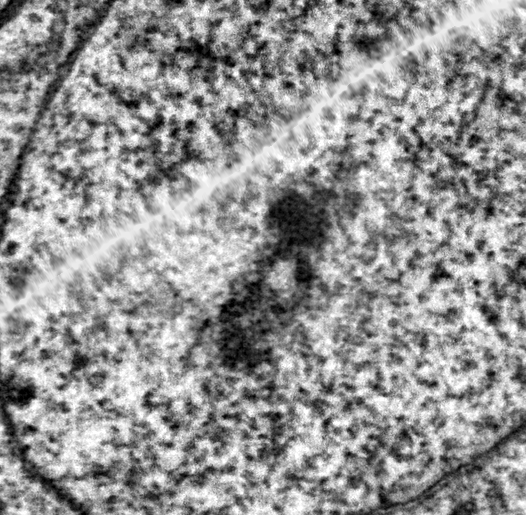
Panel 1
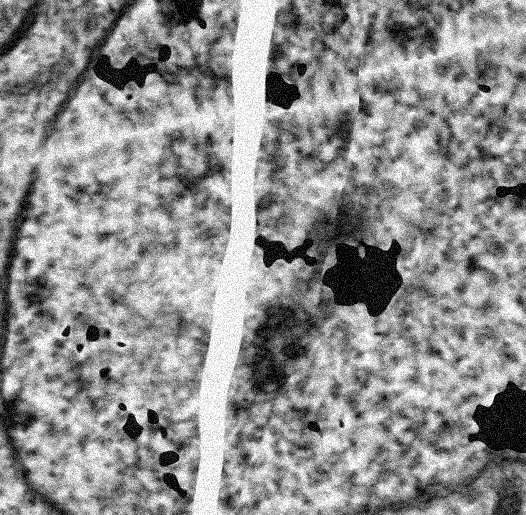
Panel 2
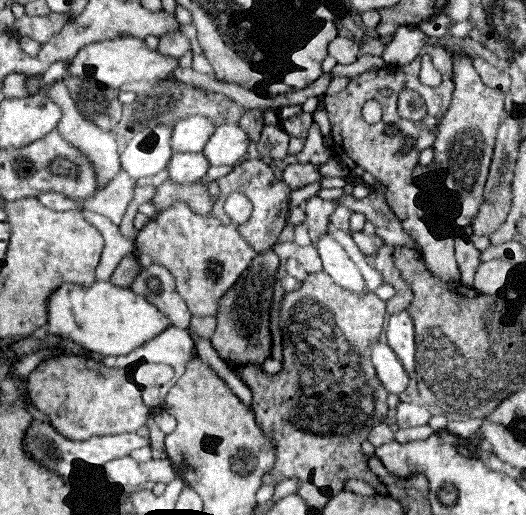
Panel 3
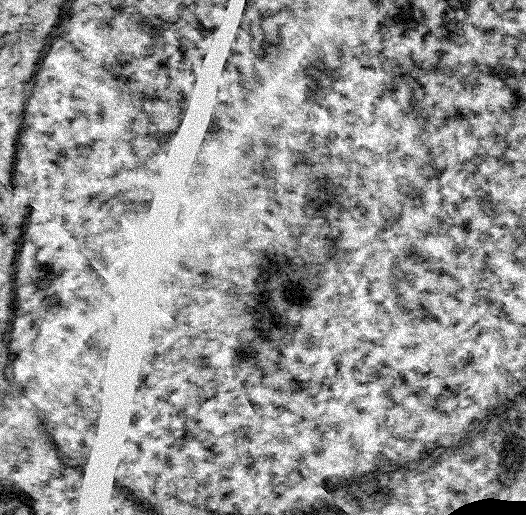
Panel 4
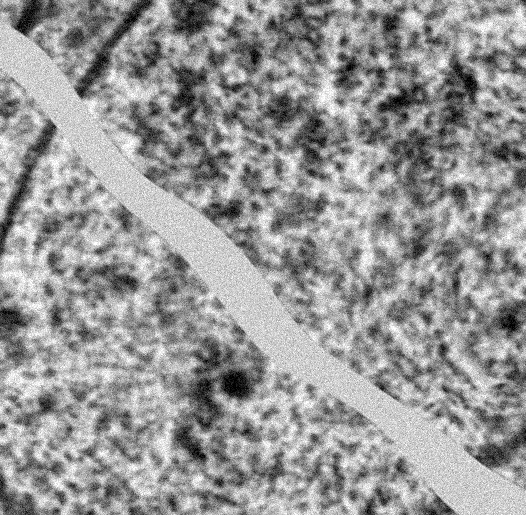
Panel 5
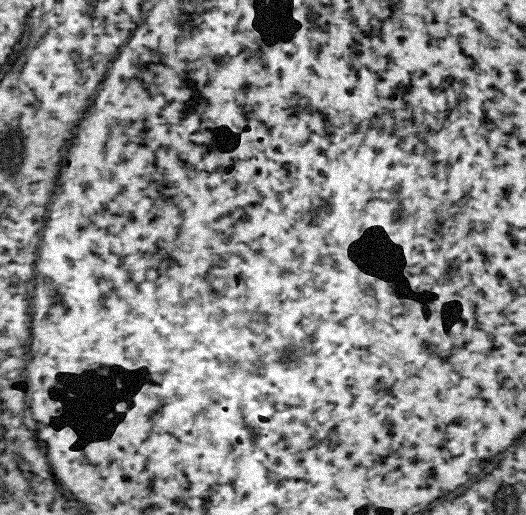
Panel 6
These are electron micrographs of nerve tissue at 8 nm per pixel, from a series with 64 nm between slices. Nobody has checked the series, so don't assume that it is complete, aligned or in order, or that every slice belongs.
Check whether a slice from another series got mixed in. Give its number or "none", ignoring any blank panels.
3

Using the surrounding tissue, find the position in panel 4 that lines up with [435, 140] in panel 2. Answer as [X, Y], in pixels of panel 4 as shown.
[409, 102]

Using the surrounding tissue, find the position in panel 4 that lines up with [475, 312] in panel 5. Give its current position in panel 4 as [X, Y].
[513, 216]

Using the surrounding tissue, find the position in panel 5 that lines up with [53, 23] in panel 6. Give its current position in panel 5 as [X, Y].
[56, 1]

